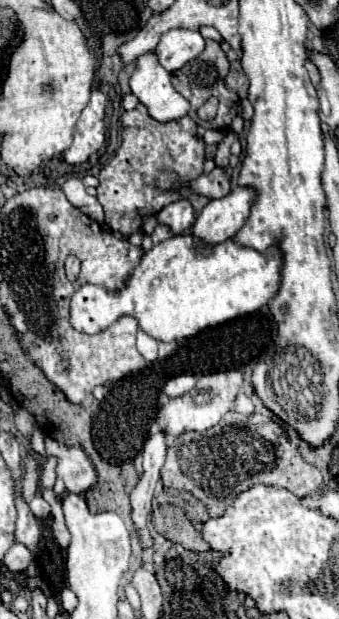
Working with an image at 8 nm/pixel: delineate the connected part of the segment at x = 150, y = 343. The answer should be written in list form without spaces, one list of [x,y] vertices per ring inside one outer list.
[[[138,331],[138,341],[136,341],[136,347],[140,351],[140,355],[146,359],[146,361],[154,361],[156,359],[156,351],[158,351],[158,341],[148,337],[146,333]]]

